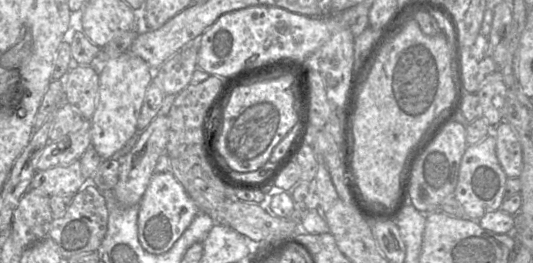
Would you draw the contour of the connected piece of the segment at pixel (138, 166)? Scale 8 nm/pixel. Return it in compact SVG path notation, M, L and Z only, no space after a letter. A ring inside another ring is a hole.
M158 114L150 124L139 131L139 137L135 145L128 153L120 157L119 176L113 188L113 195L122 206L138 205L153 174L157 161L162 153L166 153L166 145L169 135L169 117L167 114Z

